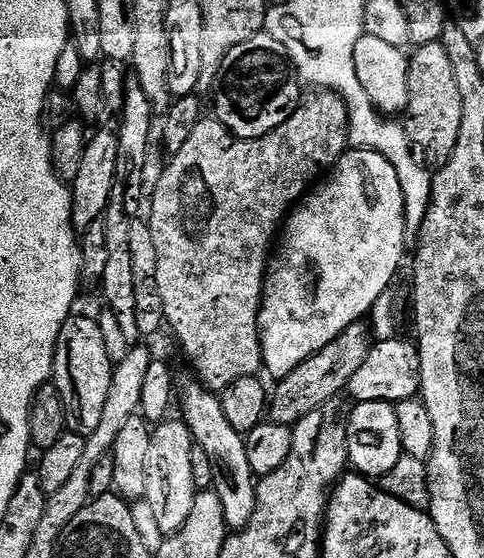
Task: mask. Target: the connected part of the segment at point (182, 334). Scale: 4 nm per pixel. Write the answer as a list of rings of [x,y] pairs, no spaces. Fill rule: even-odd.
[[[314,91],[311,92],[305,99],[299,101],[296,111],[292,115],[288,115],[288,119],[284,119],[284,123],[280,123],[280,127],[276,127],[276,131],[268,131],[268,135],[264,135],[260,139],[240,139],[239,137],[233,137],[226,128],[224,128],[217,119],[202,119],[195,130],[192,131],[192,135],[189,136],[187,143],[184,147],[180,148],[178,154],[169,158],[170,166],[163,171],[158,177],[158,182],[153,182],[152,193],[154,189],[154,198],[149,198],[148,209],[150,205],[150,214],[148,214],[148,220],[150,222],[150,230],[152,231],[152,240],[156,243],[156,287],[160,287],[160,299],[164,299],[164,315],[166,316],[166,325],[168,329],[174,332],[174,337],[178,340],[178,345],[182,348],[182,353],[186,356],[188,364],[194,368],[193,376],[197,380],[201,381],[207,389],[211,391],[221,391],[227,389],[232,383],[236,383],[236,379],[244,379],[245,377],[256,377],[263,372],[262,368],[262,348],[260,347],[260,335],[258,334],[258,308],[262,302],[262,284],[266,281],[266,270],[268,268],[268,262],[272,256],[272,246],[275,244],[276,238],[279,236],[280,230],[290,212],[303,197],[306,196],[308,190],[325,174],[327,171],[333,169],[335,163],[342,158],[342,154],[346,152],[348,148],[348,126],[346,124],[346,114],[348,112],[346,107],[346,100],[338,93],[332,93],[329,91]]]

